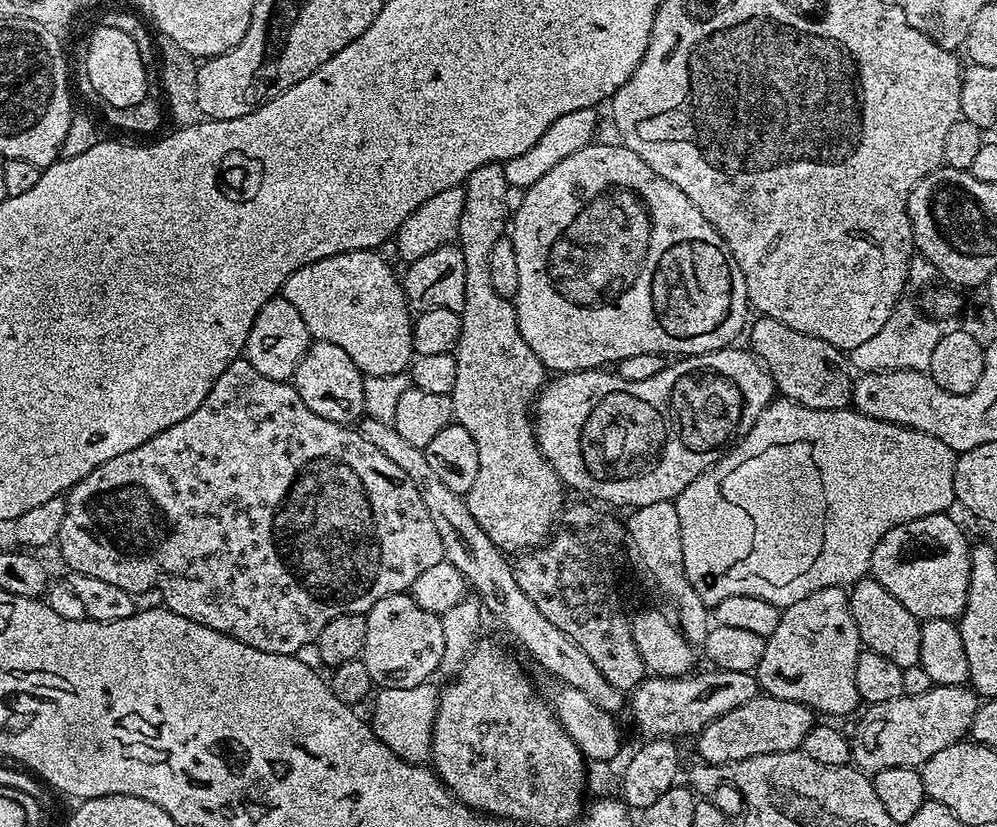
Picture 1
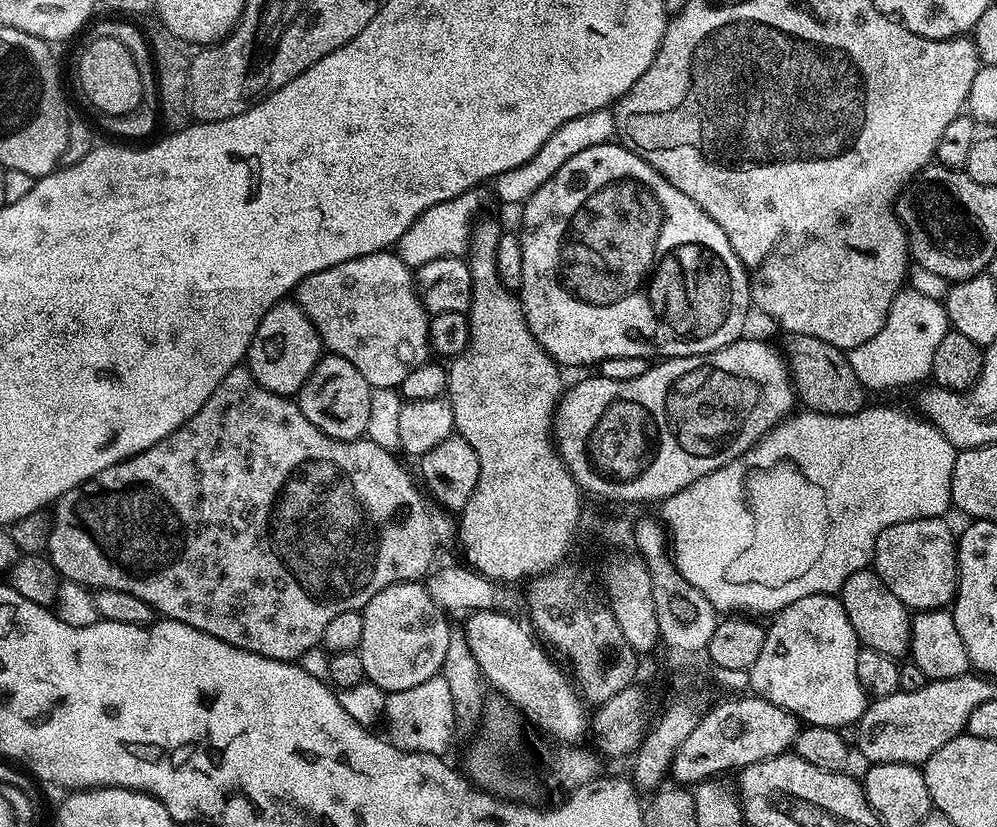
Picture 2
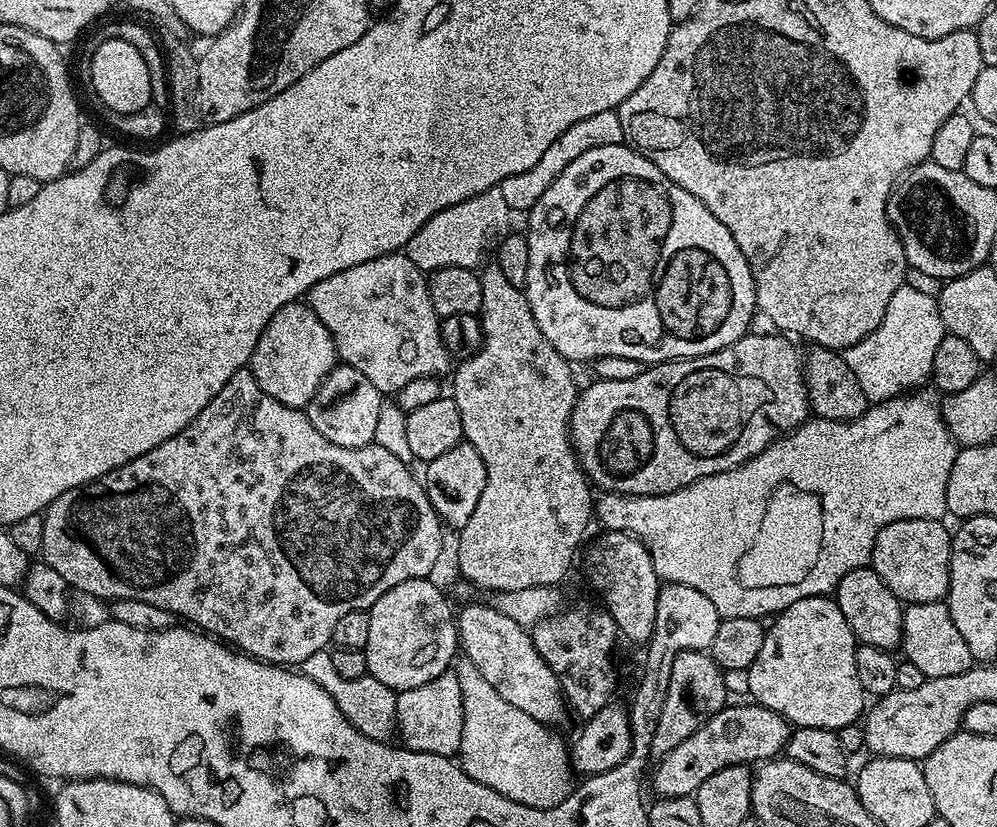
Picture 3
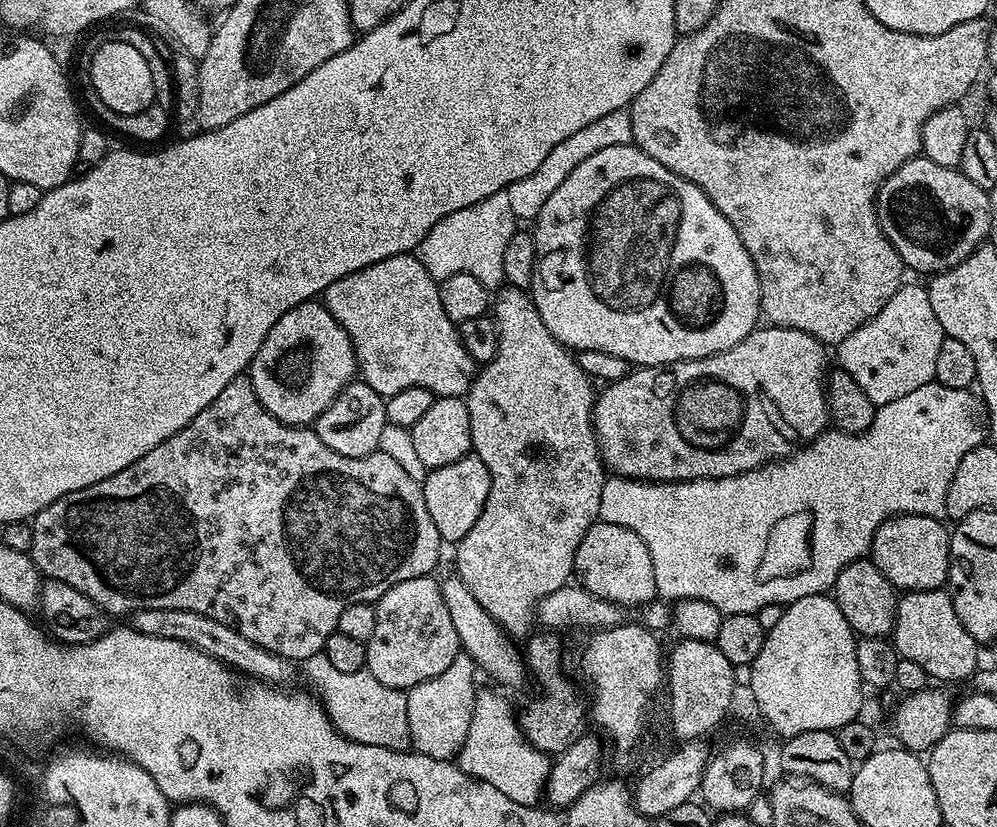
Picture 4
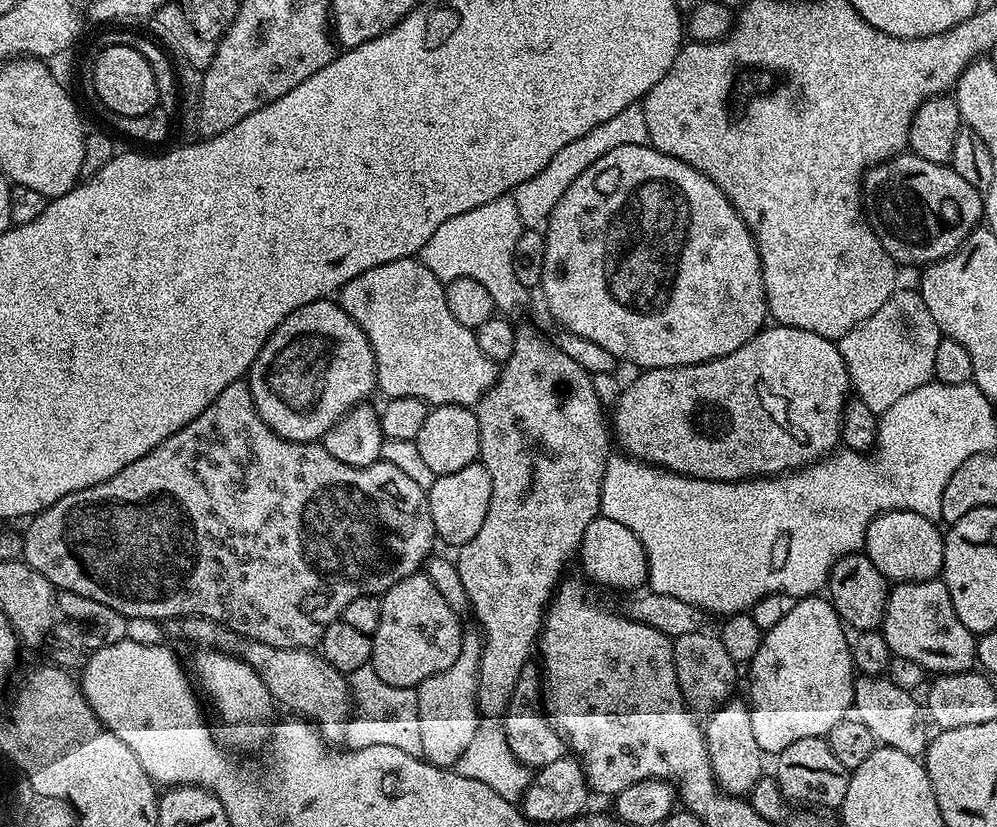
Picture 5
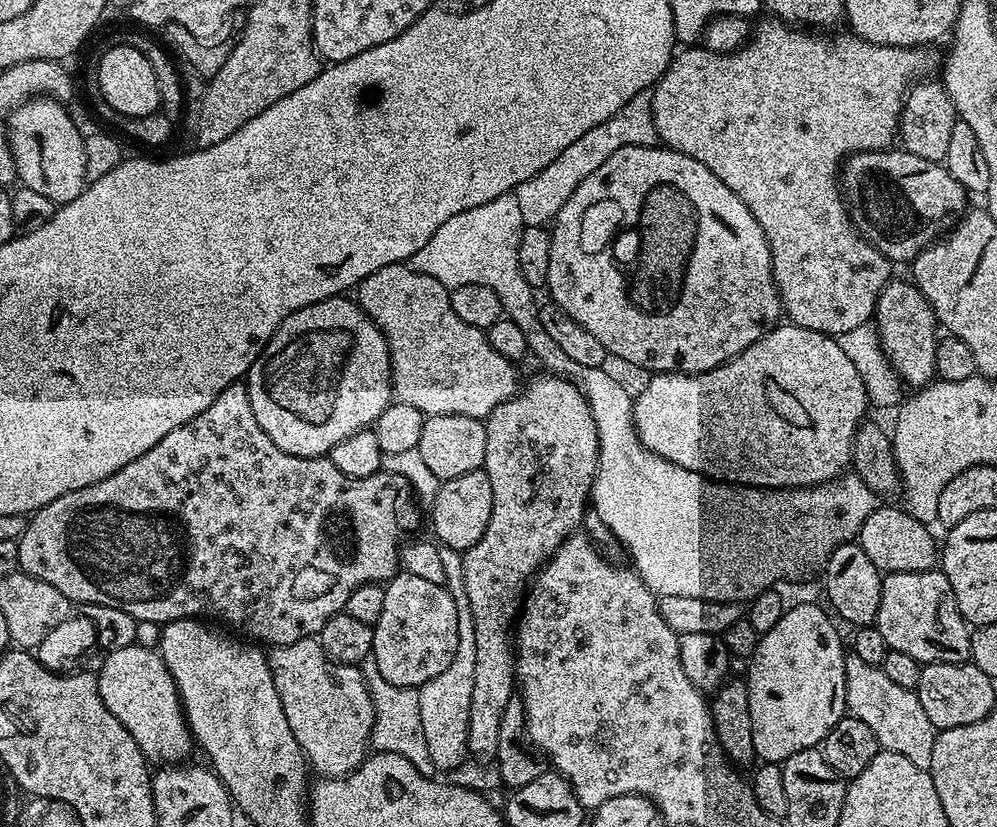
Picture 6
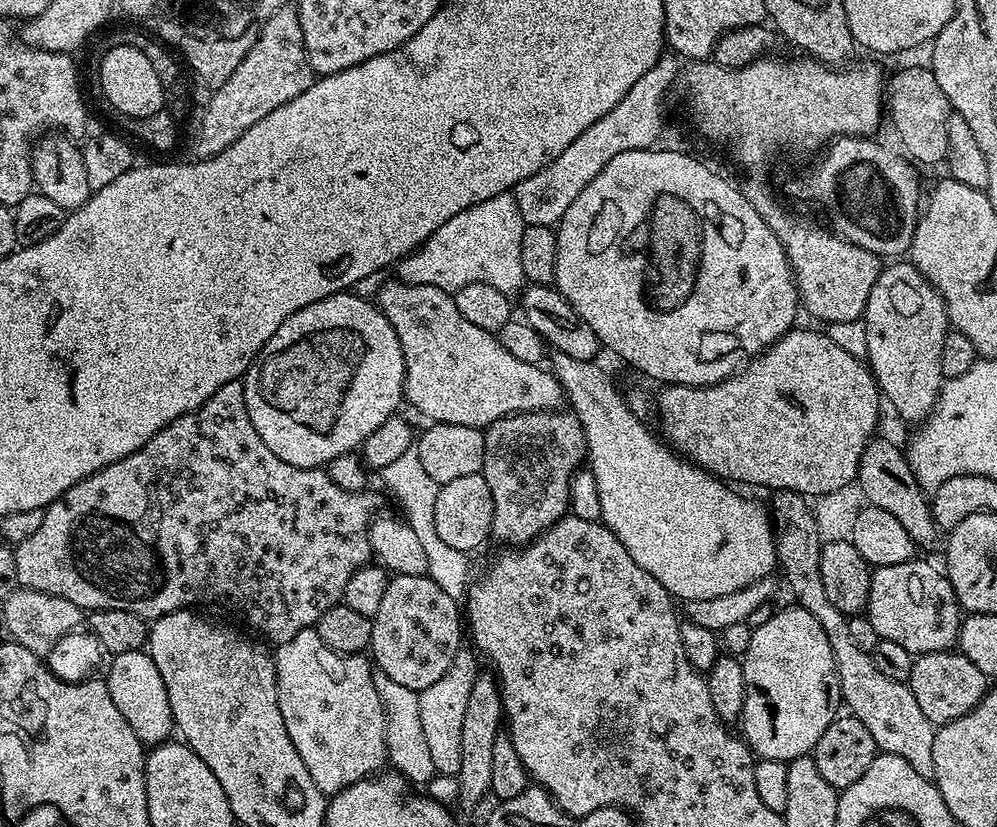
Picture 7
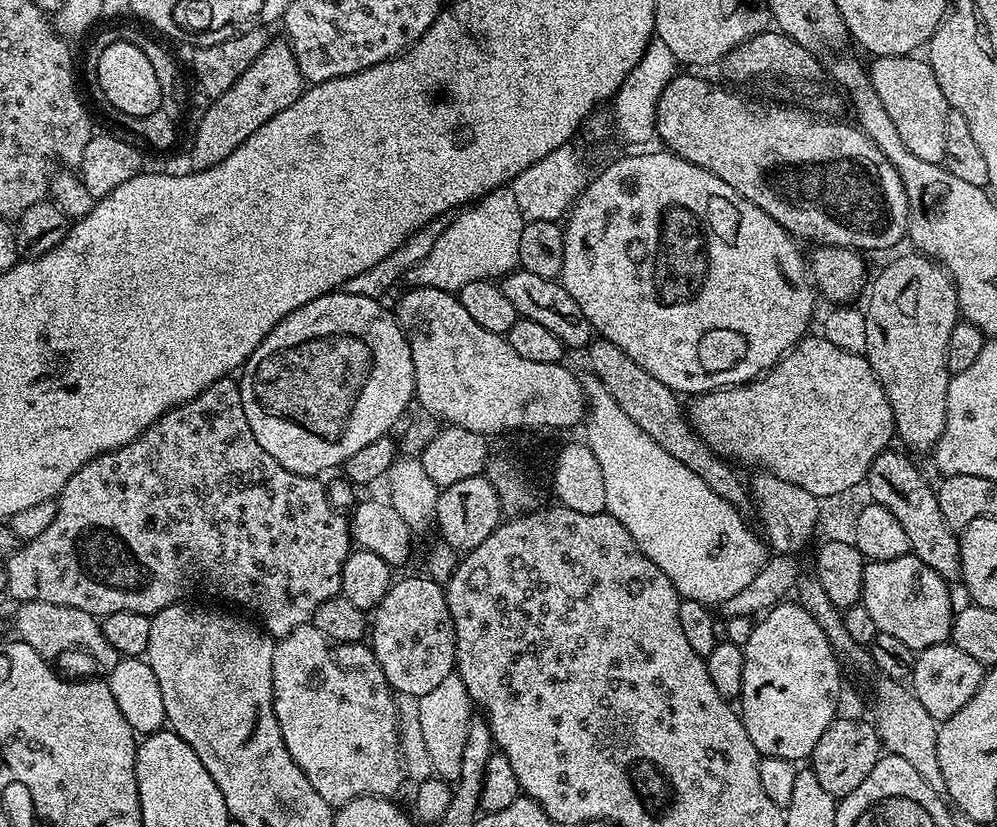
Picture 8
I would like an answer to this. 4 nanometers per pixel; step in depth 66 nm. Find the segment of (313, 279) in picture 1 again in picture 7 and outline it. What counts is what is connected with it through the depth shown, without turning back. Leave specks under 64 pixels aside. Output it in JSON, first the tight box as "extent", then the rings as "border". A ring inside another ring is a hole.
{"extent":[378,278,565,430],"border":[[[388,278],[383,281],[380,287],[378,307],[380,311],[386,314],[390,326],[394,326],[394,330],[398,334],[400,345],[402,346],[402,358],[404,359],[404,400],[407,403],[412,403],[425,416],[425,421],[438,424],[453,424],[454,426],[474,426],[475,428],[484,430],[487,429],[489,424],[498,422],[504,419],[505,416],[510,416],[518,412],[546,412],[556,410],[565,403],[564,388],[557,382],[555,376],[552,375],[547,367],[539,364],[531,364],[530,362],[521,362],[519,358],[514,358],[514,354],[509,354],[506,346],[502,346],[499,335],[482,330],[479,326],[473,326],[467,318],[462,318],[462,313],[458,311],[455,299],[440,288],[435,288],[429,284],[426,286],[403,284],[398,279]]]}

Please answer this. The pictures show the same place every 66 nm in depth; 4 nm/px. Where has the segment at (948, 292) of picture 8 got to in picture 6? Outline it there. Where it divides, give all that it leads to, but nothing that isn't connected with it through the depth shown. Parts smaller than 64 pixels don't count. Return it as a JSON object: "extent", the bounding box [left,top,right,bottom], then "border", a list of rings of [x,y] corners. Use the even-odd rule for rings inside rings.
{"extent":[874,278,938,390],"border":[[[899,278],[889,281],[876,303],[874,325],[883,352],[903,383],[905,380],[912,390],[919,390],[924,385],[933,383],[936,376],[934,354],[938,339],[938,321],[933,308],[915,284],[908,280],[902,282]]]}

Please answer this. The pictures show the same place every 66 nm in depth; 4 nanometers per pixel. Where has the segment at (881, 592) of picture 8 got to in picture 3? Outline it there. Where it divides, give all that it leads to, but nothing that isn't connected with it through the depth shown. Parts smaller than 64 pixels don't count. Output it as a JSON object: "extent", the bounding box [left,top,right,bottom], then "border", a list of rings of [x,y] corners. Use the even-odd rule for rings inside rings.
{"extent":[902,602,974,680],"border":[[[944,602],[909,604],[905,607],[902,656],[914,662],[914,666],[918,666],[918,670],[922,670],[924,677],[930,680],[950,678],[950,674],[962,674],[974,666],[970,646],[966,646],[962,634],[958,634],[958,626],[954,626],[954,618],[950,618],[950,610]]]}

